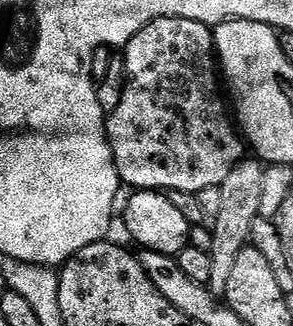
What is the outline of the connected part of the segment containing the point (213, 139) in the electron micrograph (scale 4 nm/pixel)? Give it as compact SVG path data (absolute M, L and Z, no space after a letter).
M158 18L150 22L145 28L141 28L141 32L137 32L137 36L133 36L127 41L125 53L127 53L127 62L125 61L125 81L121 104L117 104L117 108L110 111L105 118L107 143L111 146L111 151L115 157L115 167L119 173L120 183L124 187L132 186L130 189L135 192L140 190L157 190L160 192L172 190L173 192L199 194L205 188L219 187L225 180L225 176L229 176L229 172L233 172L235 165L244 161L245 154L243 154L243 150L245 151L245 142L237 133L237 126L229 113L229 102L225 97L224 91L223 94L219 91L219 86L221 87L221 71L215 56L214 29L197 20Z

